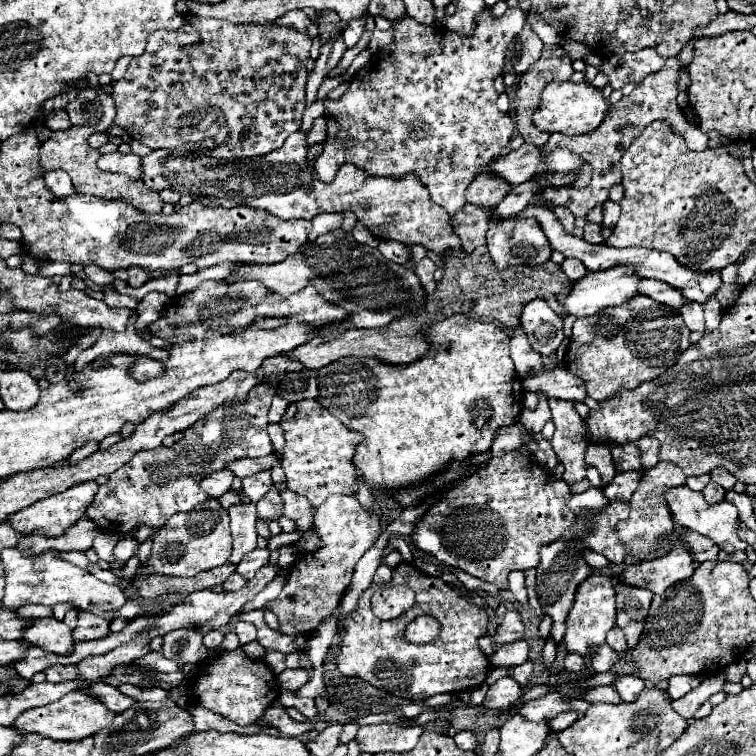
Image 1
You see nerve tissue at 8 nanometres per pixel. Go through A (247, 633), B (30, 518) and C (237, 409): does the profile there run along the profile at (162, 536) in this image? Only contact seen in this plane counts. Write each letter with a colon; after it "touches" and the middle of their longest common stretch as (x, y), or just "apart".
A: apart
B: apart
C: touches (183, 511)

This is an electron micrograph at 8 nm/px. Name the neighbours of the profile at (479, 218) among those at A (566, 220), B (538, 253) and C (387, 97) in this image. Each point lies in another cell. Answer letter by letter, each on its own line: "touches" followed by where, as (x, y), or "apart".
A: apart
B: touches (486, 232)
C: touches (457, 214)

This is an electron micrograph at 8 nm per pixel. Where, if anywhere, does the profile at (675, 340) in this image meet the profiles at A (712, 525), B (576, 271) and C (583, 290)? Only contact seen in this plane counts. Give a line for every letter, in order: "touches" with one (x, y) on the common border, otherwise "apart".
A: apart
B: apart
C: touches (608, 306)

